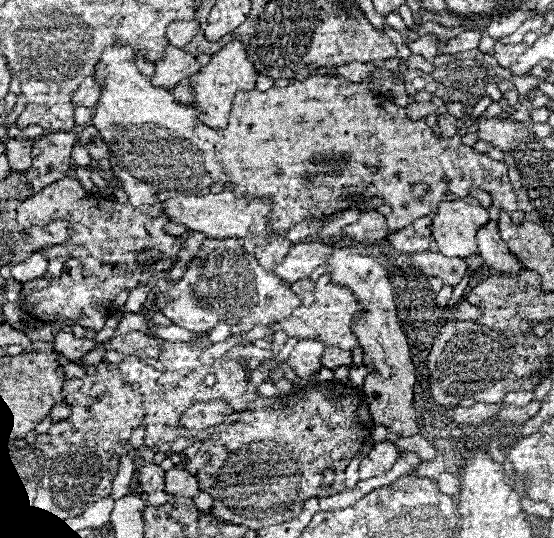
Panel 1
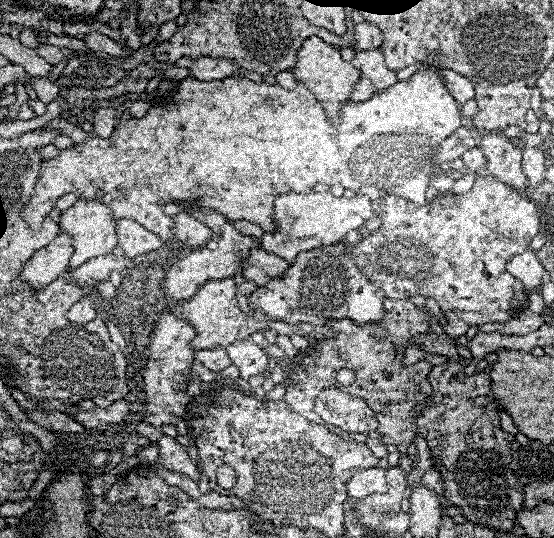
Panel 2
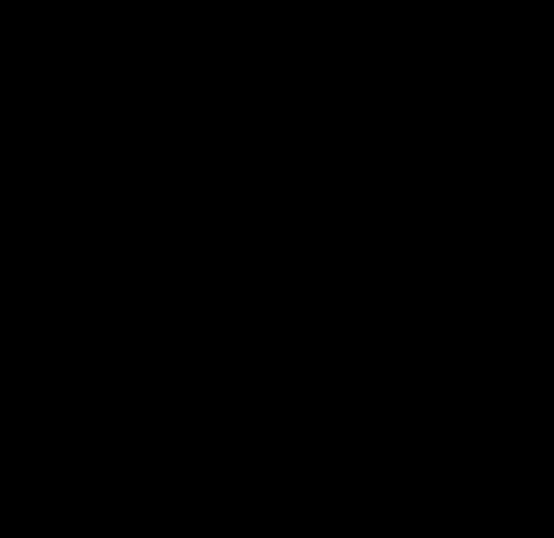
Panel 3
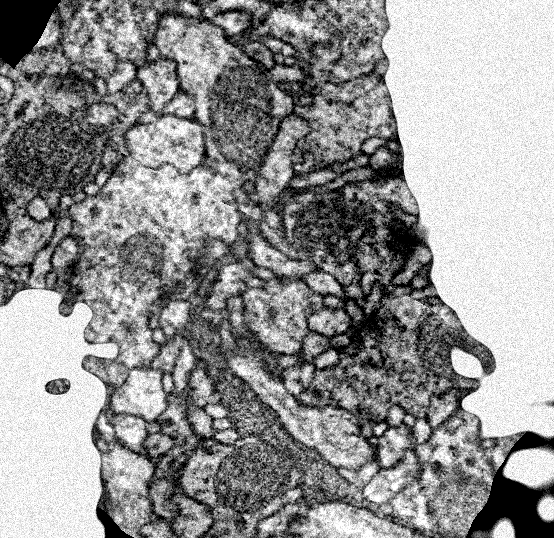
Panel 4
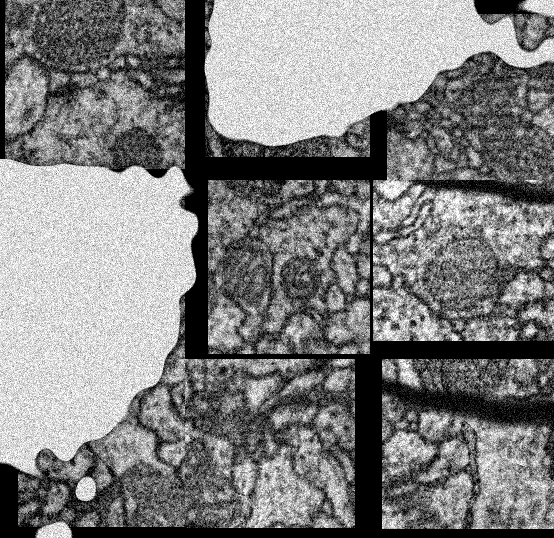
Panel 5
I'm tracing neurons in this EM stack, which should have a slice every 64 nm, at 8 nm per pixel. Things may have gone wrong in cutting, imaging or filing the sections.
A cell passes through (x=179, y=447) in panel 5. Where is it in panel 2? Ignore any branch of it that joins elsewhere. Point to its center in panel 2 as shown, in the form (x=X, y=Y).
(x=361, y=90)

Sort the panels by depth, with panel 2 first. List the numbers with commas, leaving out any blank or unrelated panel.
2, 1, 4, 5

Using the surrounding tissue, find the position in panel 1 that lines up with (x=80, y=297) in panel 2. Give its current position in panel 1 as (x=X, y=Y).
(x=473, y=297)

